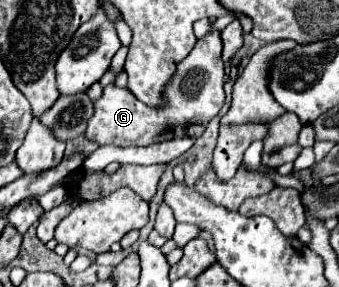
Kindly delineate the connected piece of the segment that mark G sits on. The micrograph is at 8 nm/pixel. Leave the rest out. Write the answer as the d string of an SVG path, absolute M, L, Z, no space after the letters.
M211 32L195 44L195 50L191 50L191 54L177 66L169 84L165 84L161 108L143 104L127 88L115 84L105 86L103 96L95 102L95 114L89 120L85 138L99 146L115 144L121 148L149 146L173 138L199 138L225 102L223 84L225 64L221 60L221 38L219 32Z

